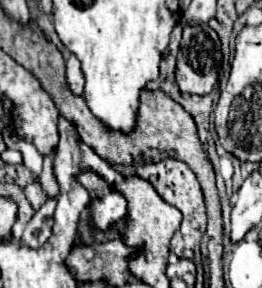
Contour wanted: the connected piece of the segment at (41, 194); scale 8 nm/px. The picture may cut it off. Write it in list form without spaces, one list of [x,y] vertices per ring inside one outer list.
[[[38,180],[30,182],[30,184],[24,188],[24,196],[28,198],[28,202],[32,204],[34,210],[38,210],[38,208],[48,200],[48,196],[46,196],[46,192],[42,190],[42,186],[40,186]]]

